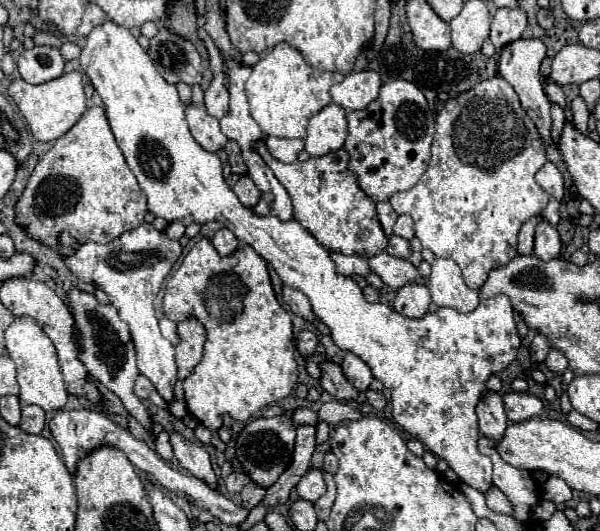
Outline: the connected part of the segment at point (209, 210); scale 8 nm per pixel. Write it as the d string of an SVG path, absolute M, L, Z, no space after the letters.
M104 22L96 26L88 38L86 46L80 54L82 70L88 74L94 90L100 94L104 102L104 110L116 136L120 150L124 152L126 164L134 172L140 182L142 192L148 198L148 210L166 222L182 222L188 224L206 224L206 222L222 222L230 228L240 244L252 246L282 278L282 282L290 288L304 292L310 302L314 314L330 328L330 336L336 346L360 356L372 370L372 376L378 378L384 388L390 390L392 400L392 418L414 438L422 440L424 446L438 458L444 458L448 466L458 474L460 480L470 484L472 488L486 492L492 484L492 462L488 456L480 454L476 448L478 442L478 418L476 418L476 404L488 392L486 380L492 374L506 370L518 350L520 350L520 336L516 332L516 318L510 300L500 294L488 300L480 300L480 304L468 312L460 314L452 308L438 308L436 312L428 312L422 318L406 318L398 314L394 308L386 304L370 304L364 300L360 286L336 272L330 252L318 244L318 240L296 220L282 222L276 216L258 216L252 208L242 206L238 196L226 184L222 176L222 162L216 154L206 152L190 134L188 122L184 118L186 104L178 98L176 86L168 84L158 70L154 68L152 60L148 58L146 50L136 42L130 30L114 24Z

